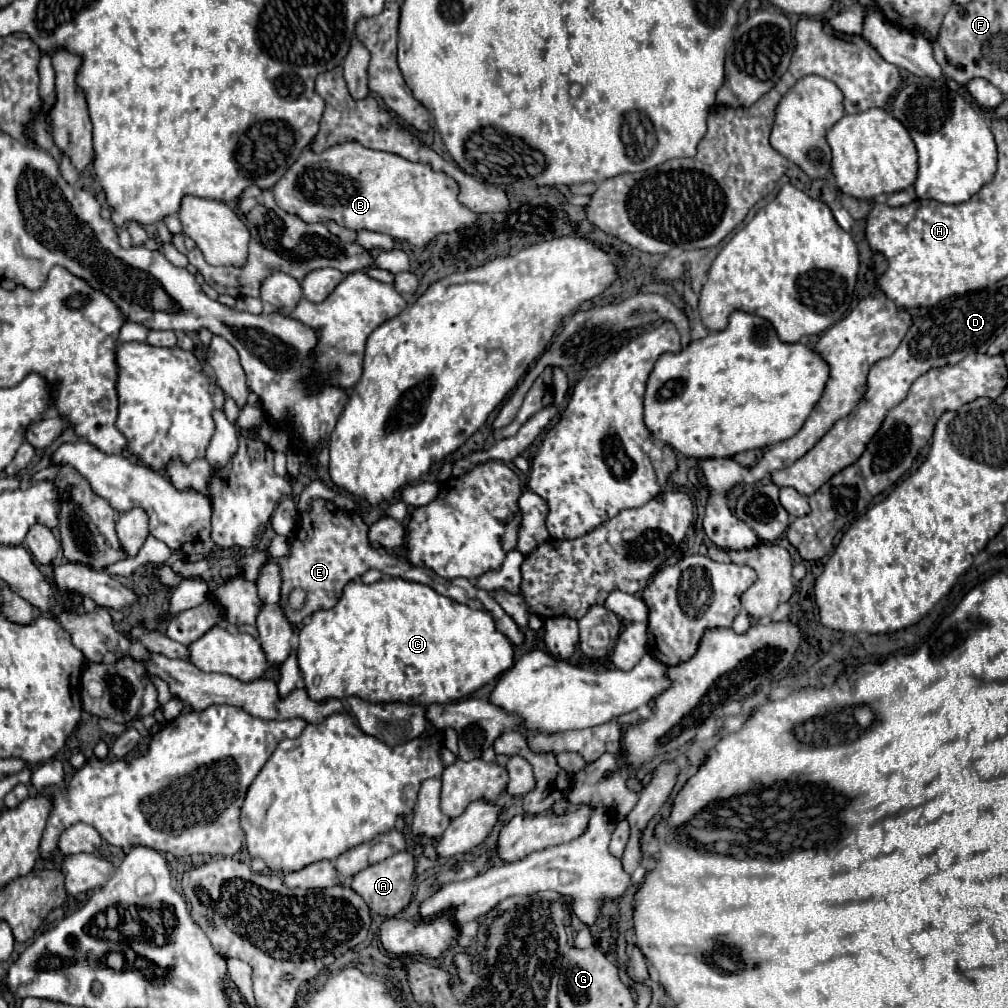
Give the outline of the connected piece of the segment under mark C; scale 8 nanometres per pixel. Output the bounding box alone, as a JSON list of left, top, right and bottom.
[297,577,513,705]

